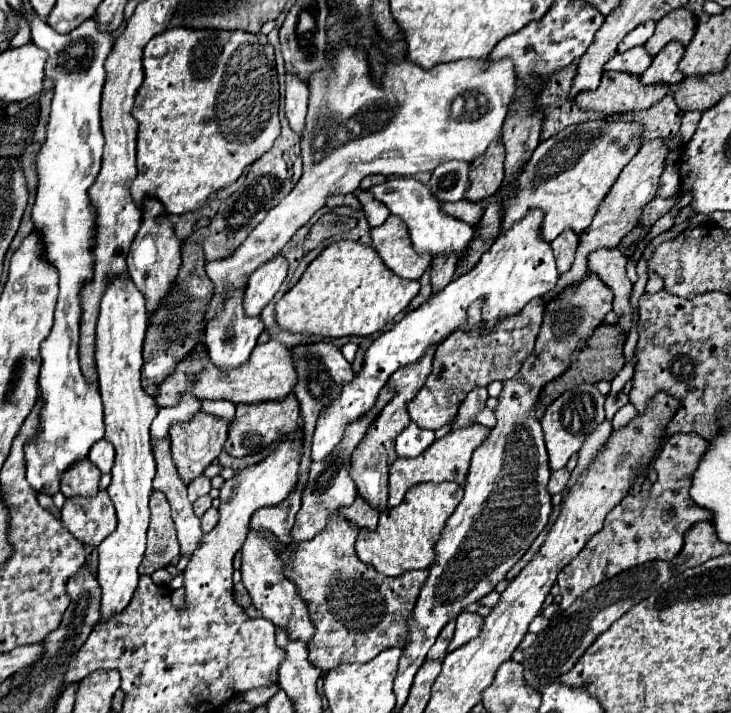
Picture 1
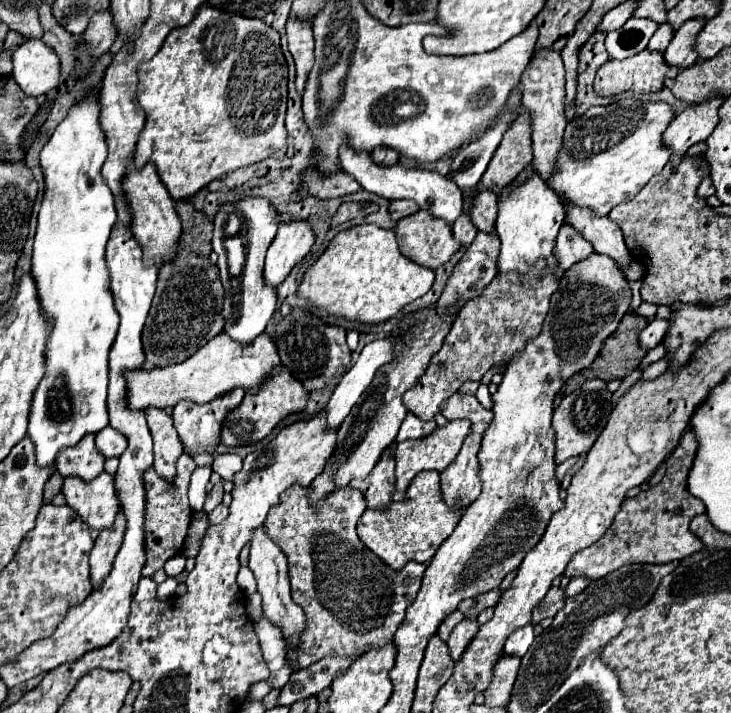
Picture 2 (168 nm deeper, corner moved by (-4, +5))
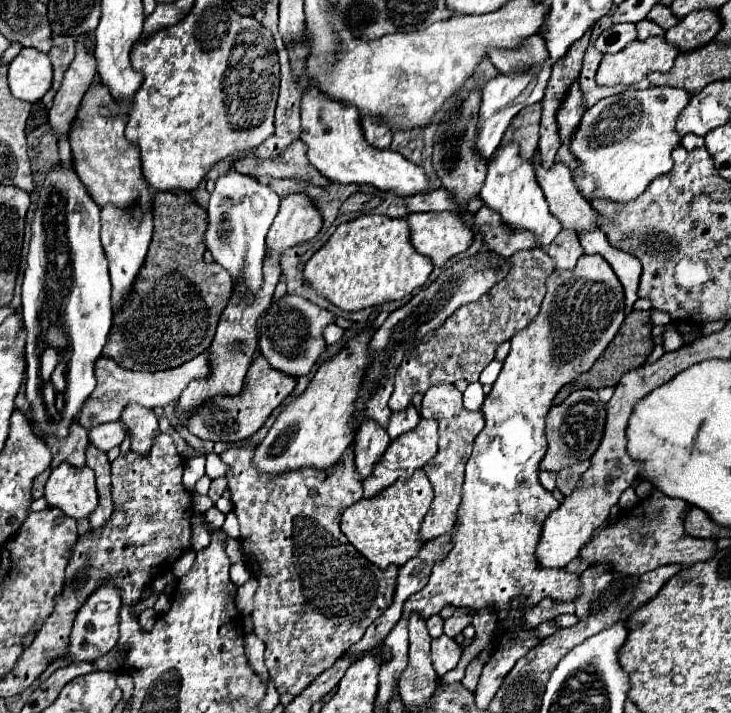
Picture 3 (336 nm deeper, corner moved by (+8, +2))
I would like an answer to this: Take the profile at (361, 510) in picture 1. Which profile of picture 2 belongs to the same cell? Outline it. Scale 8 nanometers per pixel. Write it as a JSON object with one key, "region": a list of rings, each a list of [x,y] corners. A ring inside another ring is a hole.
{"region":[[[384,450],[380,462],[374,466],[372,474],[364,480],[352,480],[354,488],[362,490],[368,502],[368,508],[384,508],[390,502],[394,490],[394,456],[392,450]]]}

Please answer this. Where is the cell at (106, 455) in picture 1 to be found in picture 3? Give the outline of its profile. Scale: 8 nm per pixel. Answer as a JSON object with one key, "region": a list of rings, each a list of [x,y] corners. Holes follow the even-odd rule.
{"region":[[[120,421],[98,425],[98,427],[88,431],[88,437],[90,437],[90,443],[96,449],[110,451],[112,447],[118,447],[122,443],[122,439],[124,439],[124,425]]]}

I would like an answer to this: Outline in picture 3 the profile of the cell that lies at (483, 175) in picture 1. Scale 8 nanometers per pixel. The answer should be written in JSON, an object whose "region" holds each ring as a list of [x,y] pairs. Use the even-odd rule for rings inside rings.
{"region":[[[540,103],[524,107],[510,123],[510,127],[504,133],[504,141],[500,147],[508,143],[516,143],[520,147],[520,157],[530,159],[534,151],[538,149],[538,125],[540,125]]]}

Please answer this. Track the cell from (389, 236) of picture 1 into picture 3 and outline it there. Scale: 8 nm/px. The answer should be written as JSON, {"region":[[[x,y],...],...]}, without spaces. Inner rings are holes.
{"region":[[[454,211],[412,213],[406,221],[412,247],[428,257],[434,267],[442,267],[454,255],[466,251],[474,239],[474,231]]]}

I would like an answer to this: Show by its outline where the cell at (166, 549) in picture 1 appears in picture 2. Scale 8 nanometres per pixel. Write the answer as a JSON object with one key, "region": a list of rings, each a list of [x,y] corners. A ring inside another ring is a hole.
{"region":[[[182,454],[176,462],[177,472],[174,486],[156,474],[154,468],[144,472],[144,488],[146,488],[146,522],[144,522],[144,548],[146,548],[146,564],[142,568],[142,576],[152,576],[156,570],[164,566],[164,562],[172,556],[182,554],[182,544],[188,534],[188,526],[192,520],[192,510],[188,501],[189,481],[196,463],[190,454]]]}

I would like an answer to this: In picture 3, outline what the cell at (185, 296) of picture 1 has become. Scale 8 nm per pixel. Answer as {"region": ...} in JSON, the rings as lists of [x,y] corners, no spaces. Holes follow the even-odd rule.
{"region":[[[186,191],[156,193],[154,197],[154,237],[146,255],[146,261],[134,283],[134,295],[128,309],[114,315],[112,331],[108,343],[102,351],[104,357],[116,361],[116,365],[132,371],[164,371],[178,367],[198,353],[206,351],[214,339],[216,325],[228,299],[232,295],[232,277],[216,263],[204,263],[204,231],[206,231],[206,211],[194,203]]]}

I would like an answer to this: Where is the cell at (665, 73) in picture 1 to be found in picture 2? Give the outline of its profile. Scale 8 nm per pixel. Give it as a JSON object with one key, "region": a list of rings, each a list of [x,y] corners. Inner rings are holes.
{"region":[[[692,18],[674,32],[674,38],[664,52],[664,58],[670,62],[670,66],[686,68],[698,60],[698,54],[694,52],[694,44],[696,44],[696,36],[704,28],[704,24],[706,24],[704,18]]]}

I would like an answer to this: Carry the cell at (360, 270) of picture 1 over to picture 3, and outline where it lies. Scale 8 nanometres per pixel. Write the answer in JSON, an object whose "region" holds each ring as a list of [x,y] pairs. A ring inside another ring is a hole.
{"region":[[[362,215],[336,227],[332,237],[306,261],[304,279],[320,297],[354,313],[410,295],[426,283],[432,269],[430,259],[412,249],[404,219]]]}

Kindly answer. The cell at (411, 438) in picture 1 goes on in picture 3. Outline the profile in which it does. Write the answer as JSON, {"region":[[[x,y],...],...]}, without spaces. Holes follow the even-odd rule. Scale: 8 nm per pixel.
{"region":[[[410,405],[408,409],[404,409],[400,413],[392,413],[390,425],[386,431],[388,431],[390,439],[396,439],[396,437],[412,431],[418,423],[420,423],[420,413],[414,409],[414,405]]]}

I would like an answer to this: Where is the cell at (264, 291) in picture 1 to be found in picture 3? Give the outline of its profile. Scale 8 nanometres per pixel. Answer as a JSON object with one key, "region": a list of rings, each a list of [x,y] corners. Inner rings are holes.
{"region":[[[288,195],[266,237],[266,255],[284,255],[290,247],[302,245],[316,237],[322,217],[306,195]]]}

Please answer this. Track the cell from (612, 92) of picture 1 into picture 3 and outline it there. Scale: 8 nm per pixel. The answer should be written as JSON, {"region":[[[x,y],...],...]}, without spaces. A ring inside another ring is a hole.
{"region":[[[650,37],[648,41],[634,41],[626,49],[604,55],[596,71],[596,83],[604,87],[634,85],[640,83],[648,73],[668,73],[678,51],[672,49],[664,37]]]}

